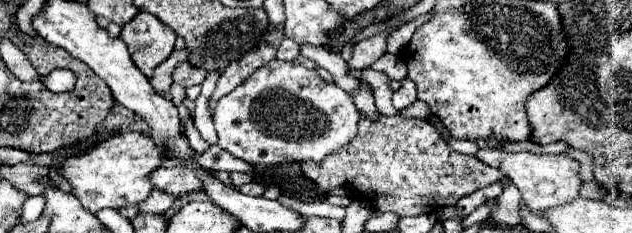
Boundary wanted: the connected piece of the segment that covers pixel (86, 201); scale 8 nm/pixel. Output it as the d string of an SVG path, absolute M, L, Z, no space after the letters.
M127 132L127 134L117 134L111 140L99 142L93 148L85 150L83 154L69 156L63 166L61 166L61 176L73 186L73 194L79 196L81 204L97 214L103 208L125 208L139 204L145 200L153 184L149 182L149 172L161 166L161 158L165 158L167 152L163 146L155 144L151 136L139 134L139 132Z

